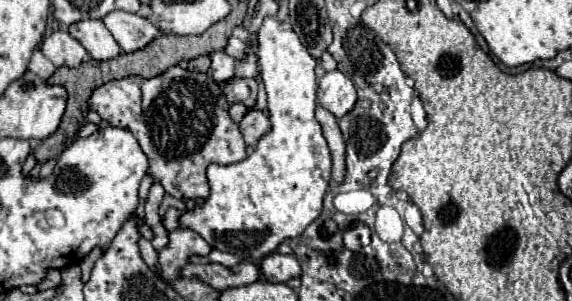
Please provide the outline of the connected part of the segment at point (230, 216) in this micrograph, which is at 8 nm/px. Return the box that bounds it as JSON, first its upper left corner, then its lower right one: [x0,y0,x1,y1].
[180,17,332,259]

